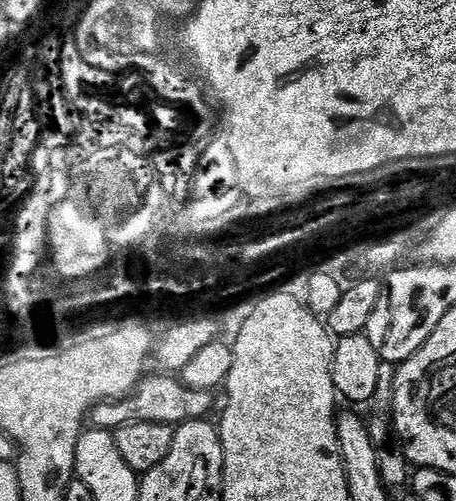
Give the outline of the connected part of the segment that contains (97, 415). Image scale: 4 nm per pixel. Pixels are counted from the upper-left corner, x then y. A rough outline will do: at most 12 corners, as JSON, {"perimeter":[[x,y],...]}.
{"perimeter":[[166,372],[89,422],[114,432],[125,424],[184,426],[206,419],[212,391],[194,390]]}

